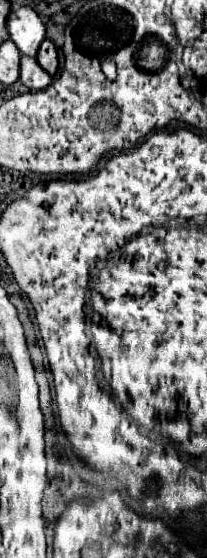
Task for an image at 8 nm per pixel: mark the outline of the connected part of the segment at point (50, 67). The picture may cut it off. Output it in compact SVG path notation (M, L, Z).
M44 39L44 41L42 41L36 61L38 61L38 65L40 65L46 73L50 73L50 75L54 77L54 73L56 73L56 69L58 69L58 51L56 51L56 47L54 47L54 43L52 43L50 39Z

